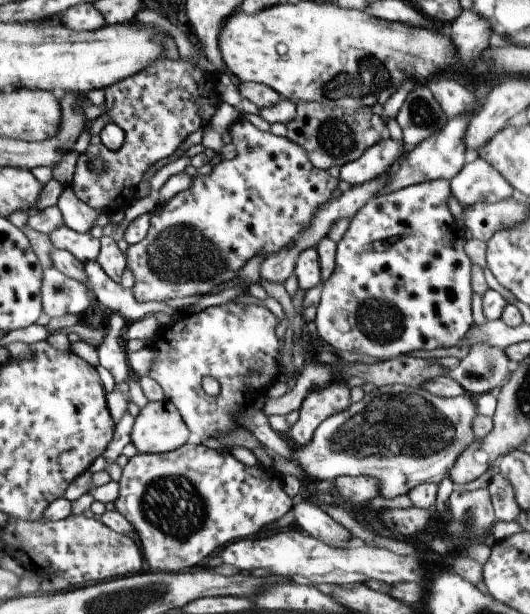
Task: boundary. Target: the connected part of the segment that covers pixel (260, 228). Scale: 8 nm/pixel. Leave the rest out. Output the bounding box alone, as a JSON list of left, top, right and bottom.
[126,118,338,302]

